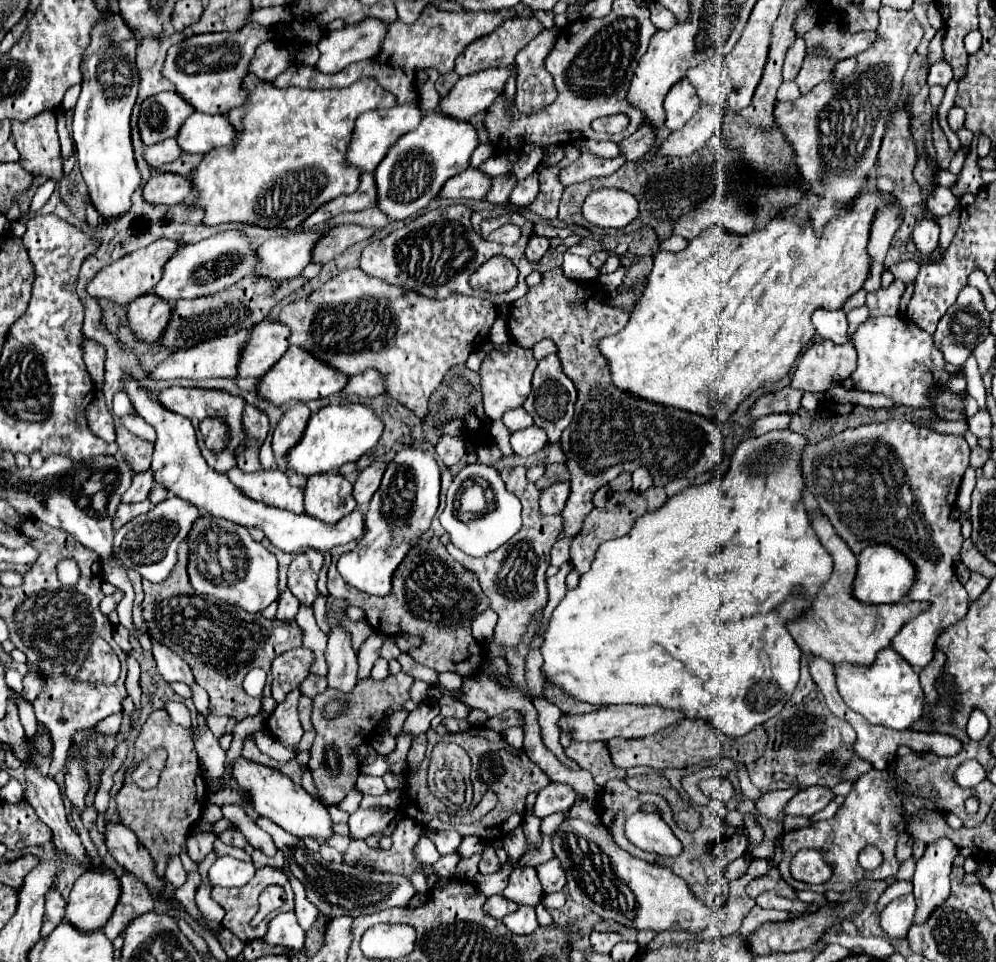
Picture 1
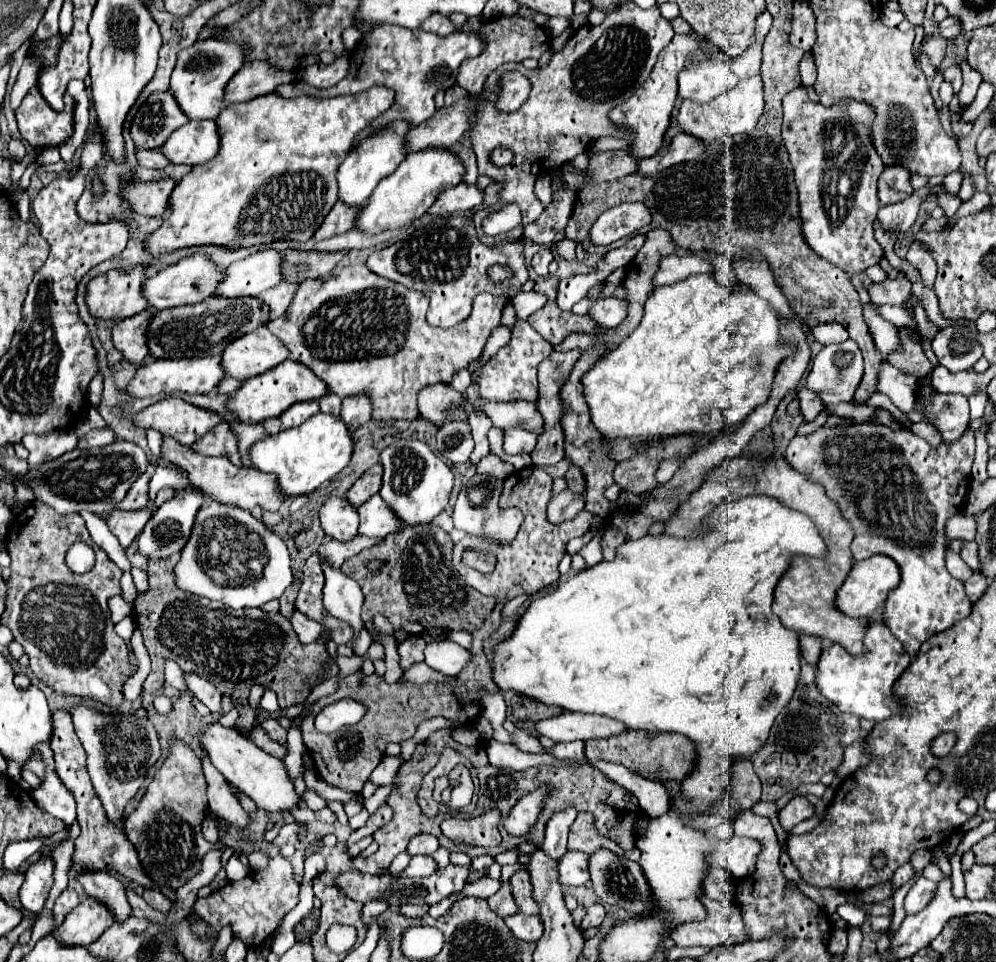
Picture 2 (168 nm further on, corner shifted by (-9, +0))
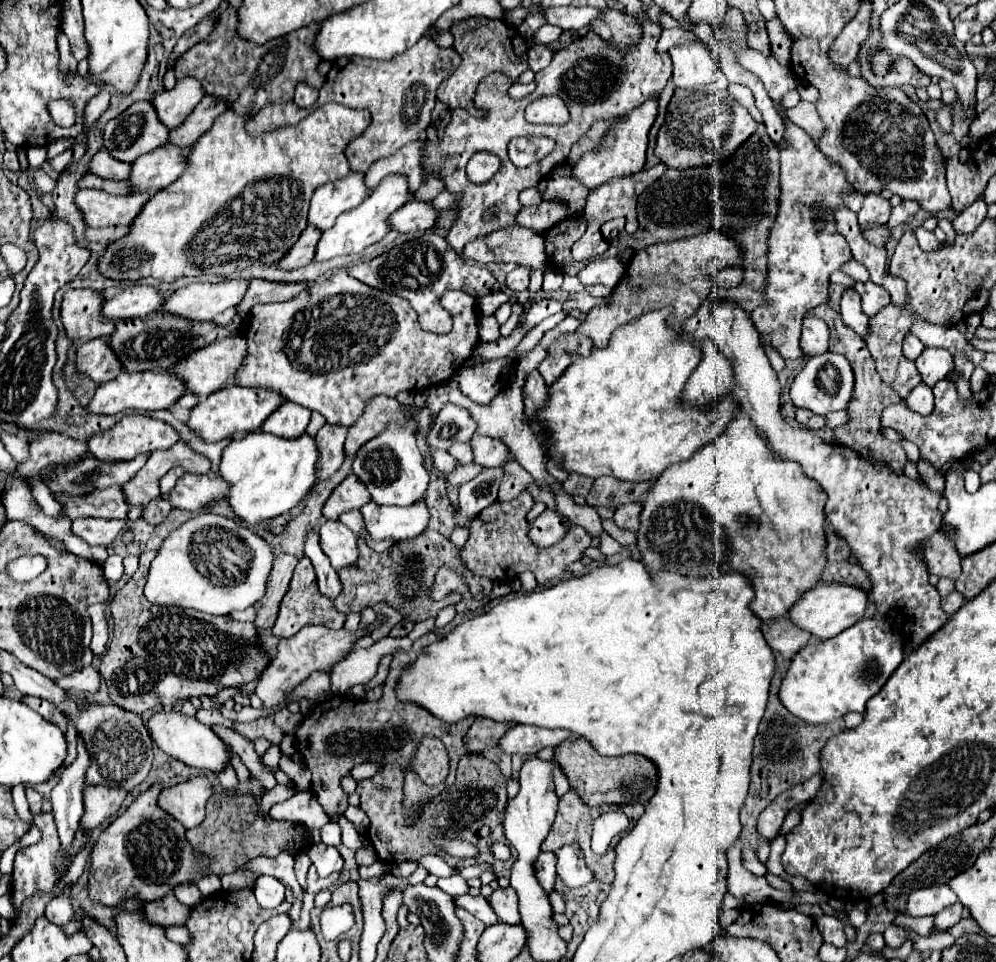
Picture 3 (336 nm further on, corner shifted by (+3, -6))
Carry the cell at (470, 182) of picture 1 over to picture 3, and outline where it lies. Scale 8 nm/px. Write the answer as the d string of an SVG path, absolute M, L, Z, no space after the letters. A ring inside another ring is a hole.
M410 200L398 212L392 212L386 220L390 230L396 230L400 234L412 234L412 232L426 232L434 228L434 222L438 218L438 212L426 204Z

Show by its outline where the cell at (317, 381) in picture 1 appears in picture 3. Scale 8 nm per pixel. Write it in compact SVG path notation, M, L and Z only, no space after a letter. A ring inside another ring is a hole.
M236 384L224 386L218 392L210 394L208 398L200 400L186 420L188 428L192 432L198 432L198 436L206 442L218 442L224 438L234 436L236 432L254 432L262 426L262 422L282 404L282 398L276 392L266 390L252 390L252 388L238 388Z

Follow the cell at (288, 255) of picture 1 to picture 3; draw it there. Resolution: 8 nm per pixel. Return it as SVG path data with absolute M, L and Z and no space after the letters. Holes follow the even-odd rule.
M222 280L218 284L190 284L168 294L162 310L192 322L210 322L216 314L236 306L248 288L246 280Z

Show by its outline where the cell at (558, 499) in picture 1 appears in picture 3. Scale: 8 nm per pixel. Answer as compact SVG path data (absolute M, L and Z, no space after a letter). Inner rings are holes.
M544 510L534 522L532 522L532 528L528 532L530 540L540 546L540 548L548 548L556 542L560 542L566 534L566 528L568 528L568 522L554 510Z

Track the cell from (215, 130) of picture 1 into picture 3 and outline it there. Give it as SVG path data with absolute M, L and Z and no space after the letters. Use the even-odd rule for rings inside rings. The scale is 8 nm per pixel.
M158 148L156 152L140 156L130 166L130 192L154 194L160 188L170 186L186 168L186 158L178 148Z

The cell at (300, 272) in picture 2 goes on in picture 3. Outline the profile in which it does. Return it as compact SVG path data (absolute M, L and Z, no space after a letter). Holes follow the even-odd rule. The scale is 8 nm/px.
M250 280L248 290L244 294L244 298L240 300L240 304L236 306L236 314L238 316L246 316L248 310L254 304L268 304L268 302L282 302L282 300L290 300L294 298L304 286L308 286L306 282L302 284L278 284L278 282L266 282L266 280Z

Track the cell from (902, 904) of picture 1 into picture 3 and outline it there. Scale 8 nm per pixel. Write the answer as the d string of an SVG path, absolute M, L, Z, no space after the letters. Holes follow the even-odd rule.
M948 884L920 888L910 894L906 914L910 916L936 916L940 910L958 902L958 896Z

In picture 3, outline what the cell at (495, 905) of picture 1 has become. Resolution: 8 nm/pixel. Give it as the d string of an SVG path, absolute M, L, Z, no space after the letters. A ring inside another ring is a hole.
M464 894L464 896L456 896L454 898L456 906L458 908L464 908L466 912L470 912L472 916L476 916L478 920L482 920L484 924L496 924L498 918L494 916L494 910L490 908L488 900L484 896L470 896L470 894Z

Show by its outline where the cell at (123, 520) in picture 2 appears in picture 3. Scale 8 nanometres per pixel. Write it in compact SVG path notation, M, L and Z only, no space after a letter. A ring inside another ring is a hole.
M102 518L72 520L72 532L88 544L110 546L114 538L124 530L126 530L124 520L102 520Z

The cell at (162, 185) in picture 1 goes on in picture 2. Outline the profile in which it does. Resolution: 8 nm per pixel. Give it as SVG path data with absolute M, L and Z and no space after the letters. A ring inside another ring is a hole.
M170 178L158 182L140 182L136 186L124 188L124 200L138 214L154 214L158 218L166 218L170 214L170 194L176 182Z

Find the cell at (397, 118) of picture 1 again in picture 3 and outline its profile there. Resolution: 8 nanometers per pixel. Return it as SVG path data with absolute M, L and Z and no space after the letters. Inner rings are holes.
M350 172L342 180L324 184L312 196L308 226L314 226L324 232L334 226L340 214L356 208L364 198L366 198L364 176L358 176L356 172Z

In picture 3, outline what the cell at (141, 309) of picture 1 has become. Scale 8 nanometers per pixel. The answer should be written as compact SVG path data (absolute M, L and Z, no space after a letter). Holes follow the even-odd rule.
M90 340L76 348L76 370L80 374L90 376L90 380L102 384L108 380L114 380L122 366L118 364L118 358L110 348L106 348L106 340Z

